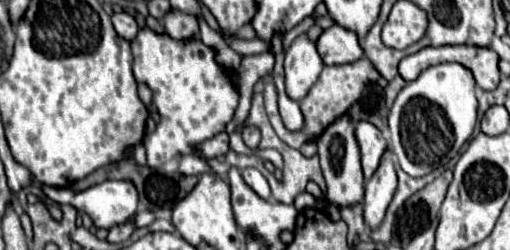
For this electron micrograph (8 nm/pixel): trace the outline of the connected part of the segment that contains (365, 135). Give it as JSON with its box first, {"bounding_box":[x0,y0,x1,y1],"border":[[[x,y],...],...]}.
{"bounding_box":[355,122,387,180],"border":[[[359,122],[355,126],[355,138],[361,150],[363,176],[365,180],[369,180],[379,166],[379,160],[387,148],[387,140],[381,136],[381,132],[371,122]]]}

